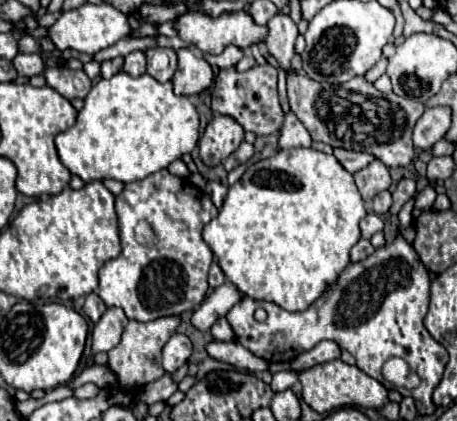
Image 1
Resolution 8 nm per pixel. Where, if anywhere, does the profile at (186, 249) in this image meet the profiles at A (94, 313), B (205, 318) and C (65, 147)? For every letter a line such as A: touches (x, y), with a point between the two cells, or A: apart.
A: touches (101, 299)
B: touches (201, 301)
C: touches (147, 175)

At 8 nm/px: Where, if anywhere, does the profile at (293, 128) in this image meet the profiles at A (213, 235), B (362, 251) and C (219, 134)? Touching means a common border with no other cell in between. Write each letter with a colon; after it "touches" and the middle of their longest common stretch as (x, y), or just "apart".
A: touches (295, 147)
B: apart
C: apart

